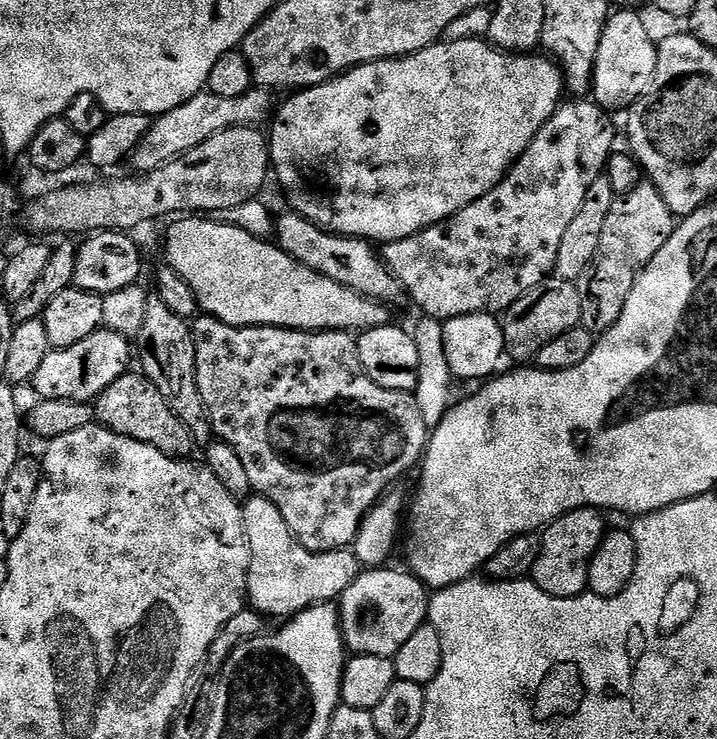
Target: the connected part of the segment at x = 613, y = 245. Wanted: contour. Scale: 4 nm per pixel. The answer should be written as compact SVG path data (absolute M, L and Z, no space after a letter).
M639 182L630 191L617 195L602 225L598 250L594 250L590 266L586 266L578 281L582 298L580 327L603 334L616 325L618 318L622 318L630 290L634 290L634 282L638 282L654 254L670 242L677 223L677 216L666 206L666 198L650 182Z

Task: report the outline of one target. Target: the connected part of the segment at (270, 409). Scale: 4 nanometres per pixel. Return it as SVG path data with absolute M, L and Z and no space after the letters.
M207 314L191 321L192 341L196 347L196 381L200 391L200 401L210 421L210 428L217 432L219 443L229 444L238 450L238 458L246 465L253 489L265 496L286 518L286 526L294 538L311 552L333 552L355 545L356 534L364 516L374 507L399 476L404 476L412 467L421 463L428 446L430 429L422 422L422 410L418 410L415 395L410 392L386 390L378 386L360 369L360 359L356 357L356 336L348 330L325 330L323 332L301 332L298 328L235 328L218 318Z

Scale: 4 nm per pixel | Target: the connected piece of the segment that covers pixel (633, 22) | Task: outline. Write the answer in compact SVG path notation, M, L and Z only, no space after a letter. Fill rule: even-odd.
M613 11L603 28L602 38L595 55L595 70L590 89L593 101L605 111L626 110L641 99L652 85L657 69L657 43L650 40L637 11Z

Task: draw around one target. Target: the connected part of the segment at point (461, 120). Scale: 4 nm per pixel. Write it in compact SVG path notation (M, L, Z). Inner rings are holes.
M484 38L444 40L430 45L426 50L415 52L412 56L401 56L399 60L376 60L372 64L358 64L338 76L333 76L324 84L315 84L312 88L289 95L292 97L281 108L279 105L271 121L270 164L274 169L275 179L277 176L284 187L285 198L292 203L289 204L291 211L302 214L319 228L336 232L339 236L358 236L369 242L410 238L410 234L418 234L422 229L438 222L451 220L455 212L494 190L494 186L500 184L516 159L530 146L540 127L555 114L562 103L560 95L565 95L565 92L564 74L560 71L560 65L547 55L501 52L495 44Z

